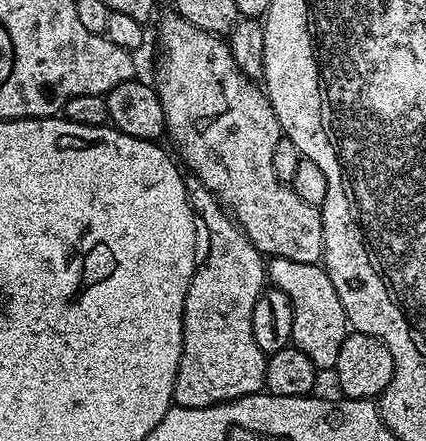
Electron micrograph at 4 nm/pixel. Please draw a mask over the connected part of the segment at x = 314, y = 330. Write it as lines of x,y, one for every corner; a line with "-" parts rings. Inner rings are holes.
273,257
266,262
265,273
270,284
279,289
291,301
293,331
291,345
300,349
314,363
316,370
334,370
341,343
345,343
349,326
345,307
337,296
337,287
329,279
327,270
319,263
297,263
284,257

